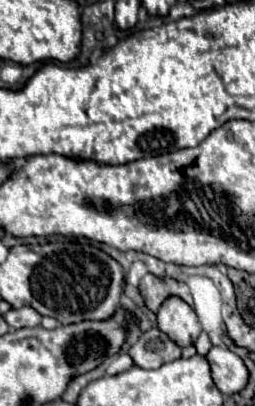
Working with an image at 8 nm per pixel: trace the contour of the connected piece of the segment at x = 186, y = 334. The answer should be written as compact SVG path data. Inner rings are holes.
M167 298L163 302L163 306L157 312L157 324L159 330L173 338L173 342L177 342L177 346L181 348L195 344L197 336L201 334L195 310L179 298Z

